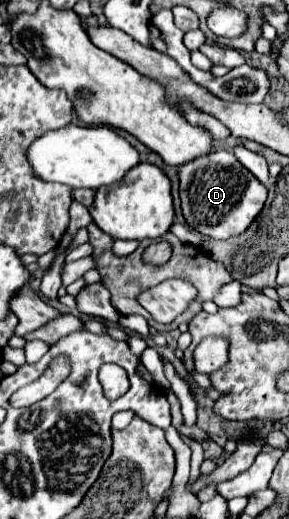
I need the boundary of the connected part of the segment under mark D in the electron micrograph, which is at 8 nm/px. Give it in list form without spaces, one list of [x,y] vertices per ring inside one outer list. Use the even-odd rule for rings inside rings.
[[[219,149],[209,157],[199,157],[191,163],[179,167],[179,195],[181,209],[189,227],[211,239],[227,239],[231,235],[243,233],[257,213],[263,209],[267,199],[267,189],[259,183],[249,169],[245,169],[233,151]]]

